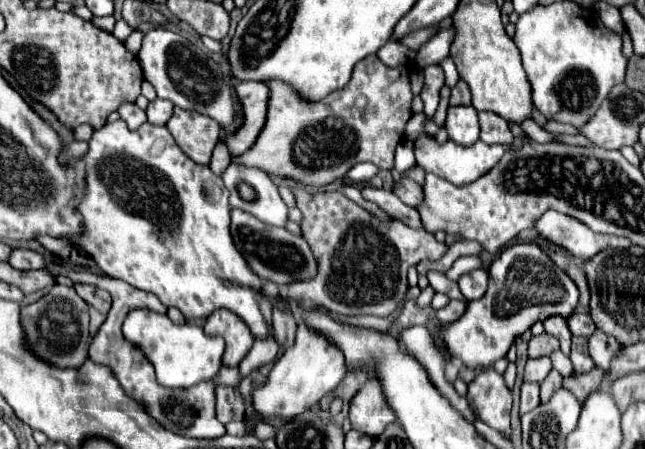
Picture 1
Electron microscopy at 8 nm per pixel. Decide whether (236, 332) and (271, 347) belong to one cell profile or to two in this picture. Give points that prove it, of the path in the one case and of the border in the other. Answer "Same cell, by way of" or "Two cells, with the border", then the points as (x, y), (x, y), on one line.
Two cells, with the border (238, 367), (239, 363), (241, 363), (241, 361), (245, 358), (245, 355), (247, 355), (247, 353), (251, 350), (254, 340)

